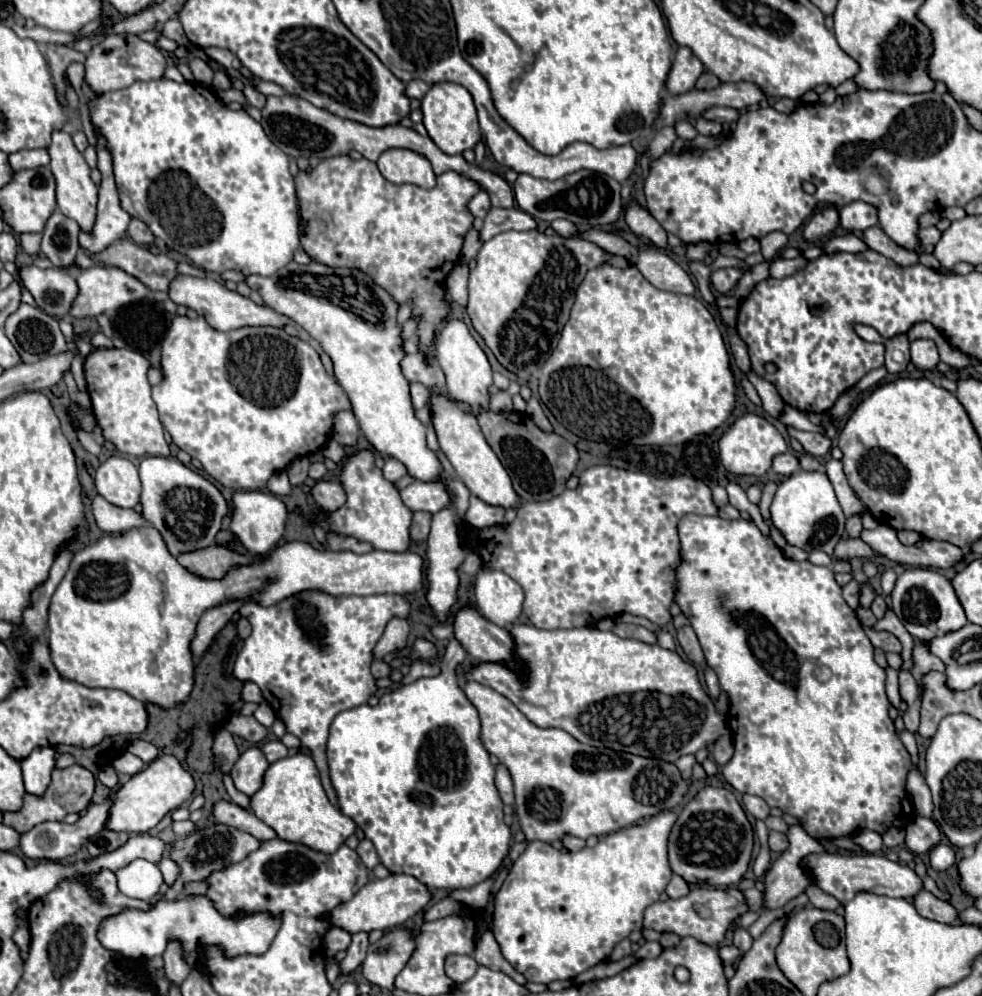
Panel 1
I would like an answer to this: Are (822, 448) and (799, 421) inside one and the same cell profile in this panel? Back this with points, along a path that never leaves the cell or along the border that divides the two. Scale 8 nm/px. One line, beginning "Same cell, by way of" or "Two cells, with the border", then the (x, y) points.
Two cells, with the border (789, 428), (800, 431), (811, 431), (820, 433), (825, 432)

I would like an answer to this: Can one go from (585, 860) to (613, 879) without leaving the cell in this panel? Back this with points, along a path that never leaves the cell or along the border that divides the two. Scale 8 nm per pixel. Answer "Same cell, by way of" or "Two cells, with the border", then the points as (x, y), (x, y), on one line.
Same cell, by way of (599, 868)

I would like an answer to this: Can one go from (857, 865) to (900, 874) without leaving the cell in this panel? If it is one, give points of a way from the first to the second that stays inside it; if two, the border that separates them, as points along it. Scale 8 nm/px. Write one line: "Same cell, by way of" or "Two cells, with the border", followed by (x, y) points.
Same cell, by way of (875, 874), (893, 878)

